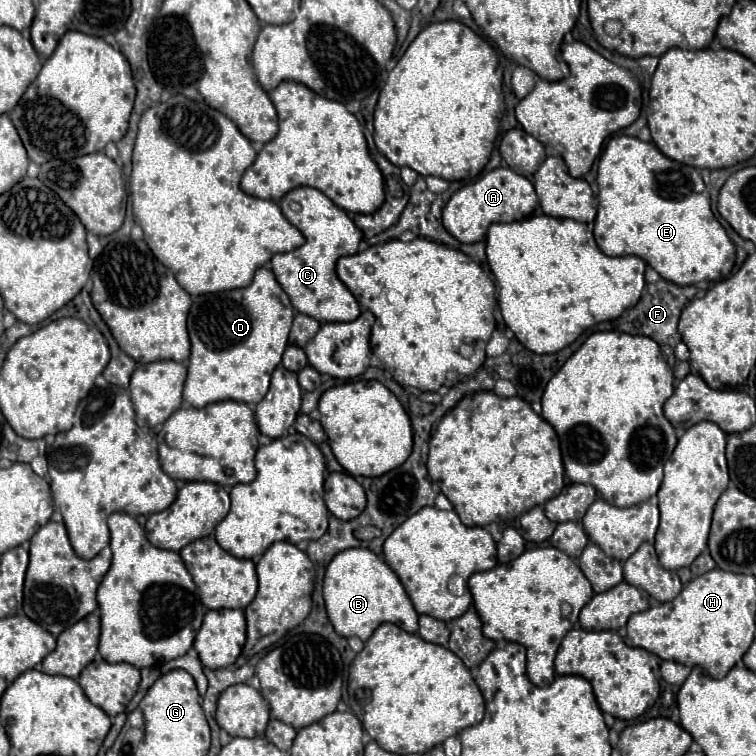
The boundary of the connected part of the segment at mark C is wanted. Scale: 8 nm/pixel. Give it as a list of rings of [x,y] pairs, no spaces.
[[[300,186],[290,190],[280,200],[282,214],[286,220],[296,226],[306,242],[286,254],[274,254],[270,264],[272,272],[282,286],[282,290],[288,294],[292,306],[306,316],[312,316],[320,322],[352,322],[360,316],[360,304],[352,296],[352,292],[340,282],[336,276],[336,260],[340,256],[356,254],[358,244],[362,240],[360,230],[356,230],[356,224],[348,218],[344,210],[340,210],[330,198],[326,198],[320,190]]]

